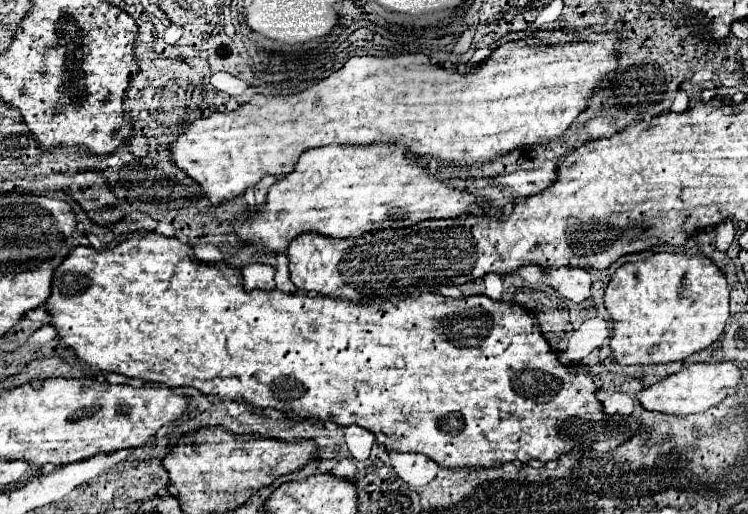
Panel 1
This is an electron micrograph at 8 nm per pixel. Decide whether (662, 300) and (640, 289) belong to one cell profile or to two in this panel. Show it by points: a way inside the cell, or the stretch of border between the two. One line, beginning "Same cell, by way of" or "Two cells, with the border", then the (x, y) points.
Same cell, by way of (656, 312)

